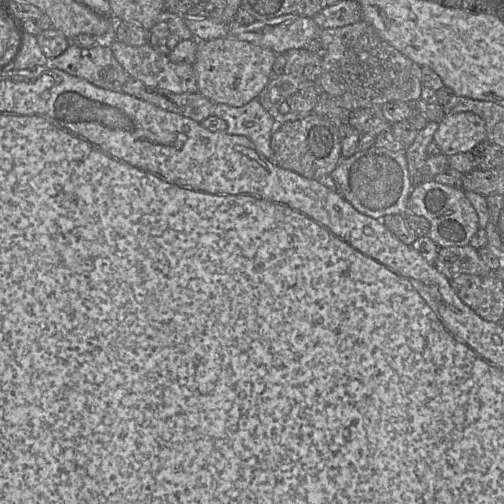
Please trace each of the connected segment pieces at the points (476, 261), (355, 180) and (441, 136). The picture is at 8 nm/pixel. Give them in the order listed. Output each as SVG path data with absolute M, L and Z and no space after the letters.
M470 245L440 248L435 267L448 280L462 274L487 275L492 273L481 260L478 251Z
M373 145L348 158L342 158L329 177L334 182L334 190L363 215L379 220L387 215L410 213L412 180L405 150L393 152Z
M473 112L444 115L438 124L433 141L448 157L471 152L486 139L485 122Z

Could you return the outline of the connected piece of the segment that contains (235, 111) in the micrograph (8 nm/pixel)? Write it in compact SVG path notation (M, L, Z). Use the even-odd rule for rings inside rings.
M257 98L240 107L214 104L213 115L227 123L228 134L246 136L257 152L272 161L270 139L277 123Z

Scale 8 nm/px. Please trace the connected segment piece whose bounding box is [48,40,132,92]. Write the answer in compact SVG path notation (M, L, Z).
M100 40L91 48L79 48L74 44L58 57L48 60L48 67L62 70L72 76L110 91L122 92L130 77L115 59L106 40Z

